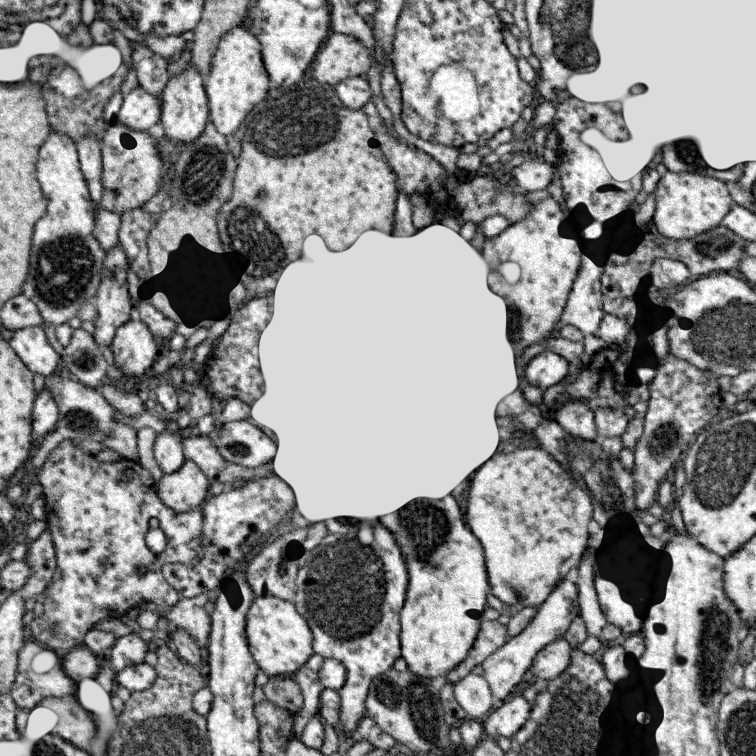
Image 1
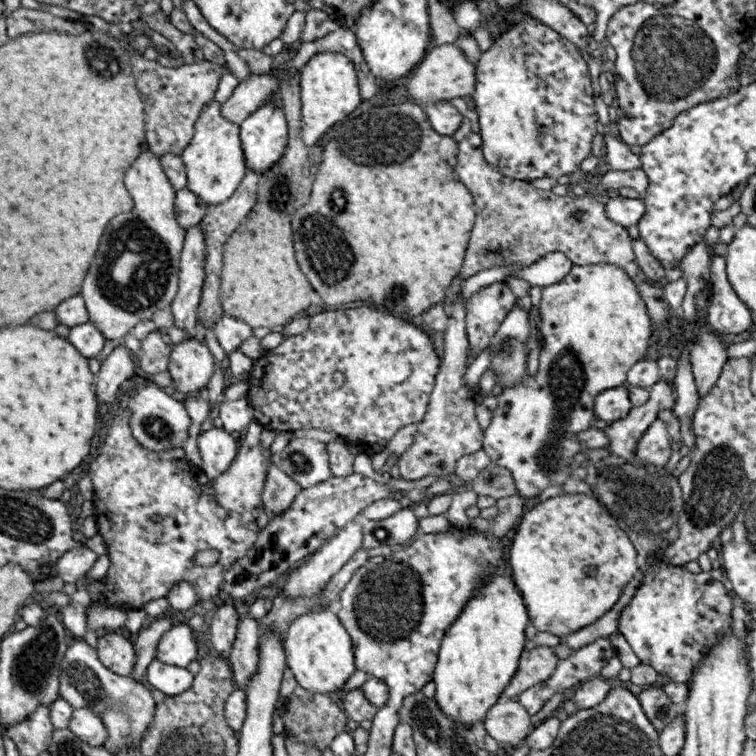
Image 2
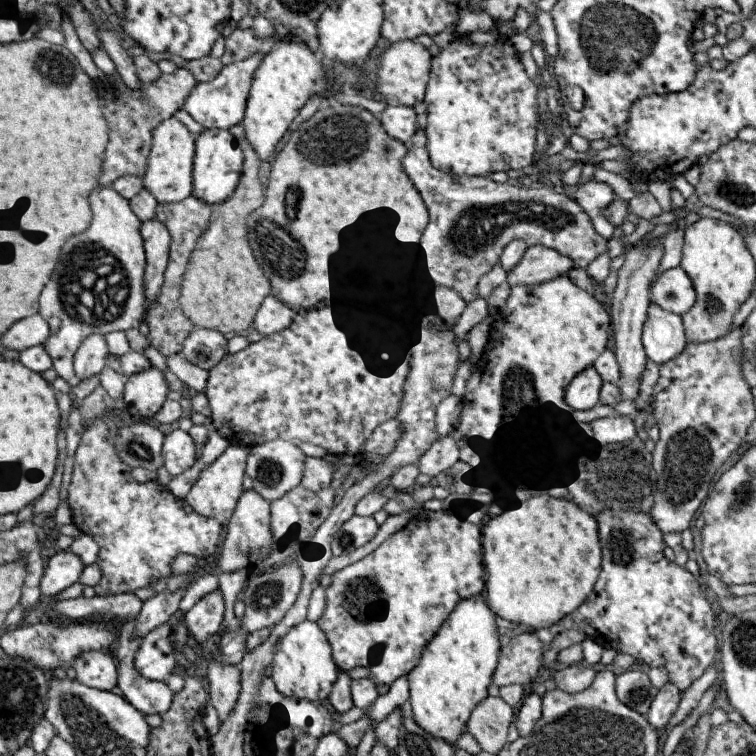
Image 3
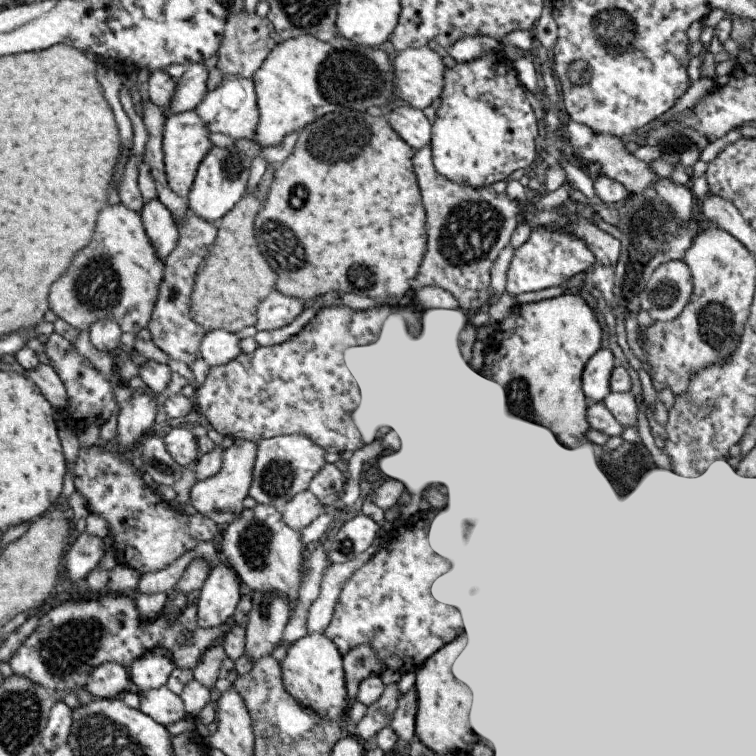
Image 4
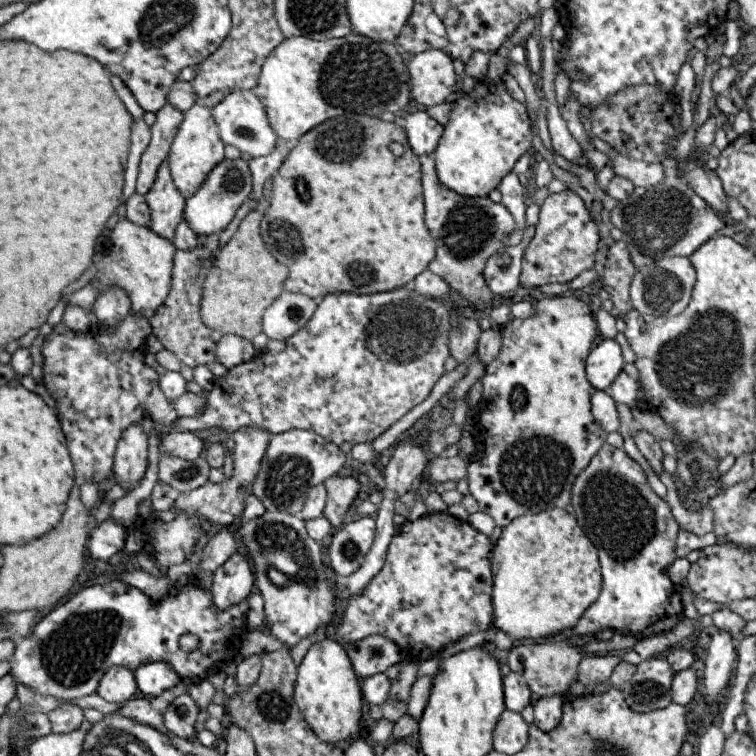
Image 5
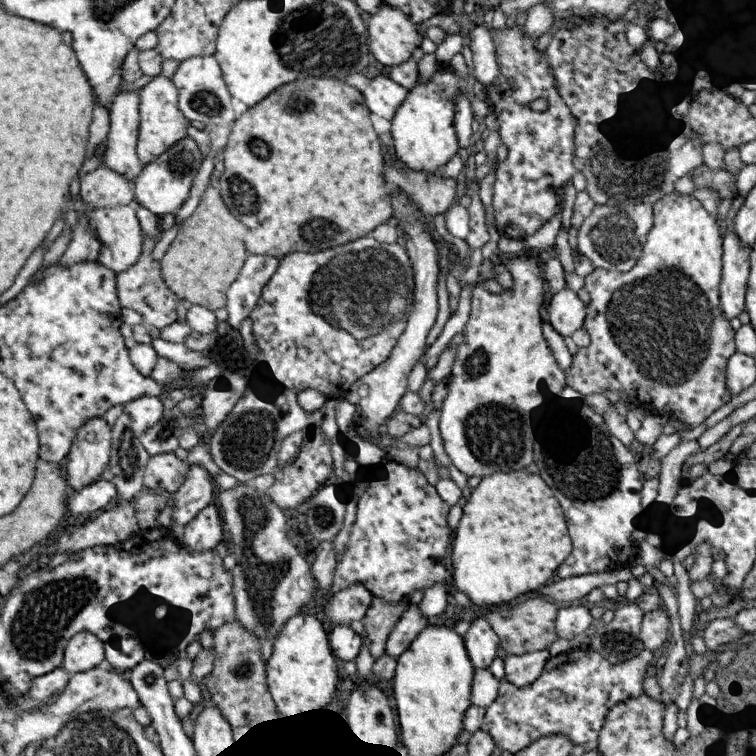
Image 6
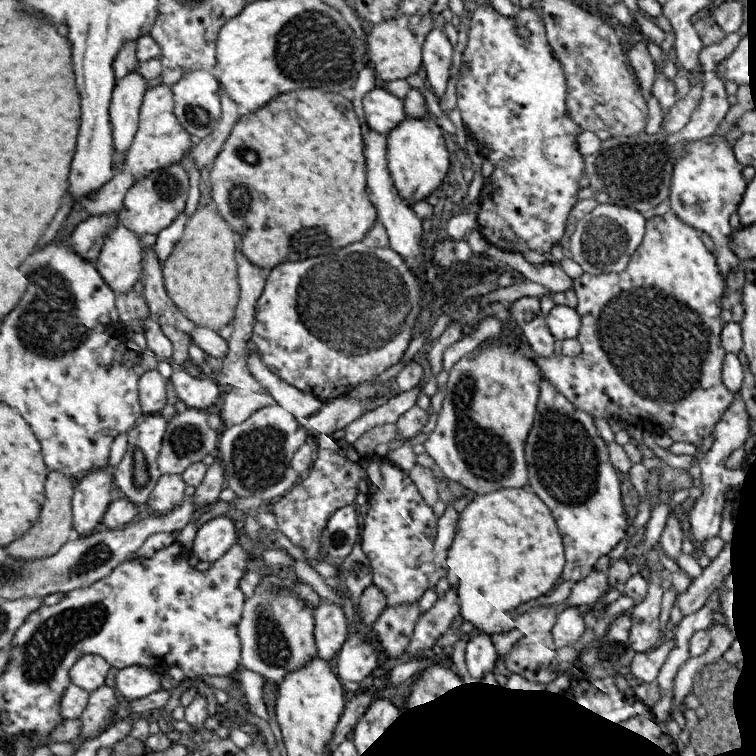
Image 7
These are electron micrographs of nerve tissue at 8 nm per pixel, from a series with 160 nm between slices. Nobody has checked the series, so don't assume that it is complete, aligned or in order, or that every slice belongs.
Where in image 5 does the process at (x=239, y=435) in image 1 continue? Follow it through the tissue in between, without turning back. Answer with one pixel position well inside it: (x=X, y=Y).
(x=295, y=461)

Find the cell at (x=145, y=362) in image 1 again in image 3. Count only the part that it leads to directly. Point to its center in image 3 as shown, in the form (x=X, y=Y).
(x=144, y=392)

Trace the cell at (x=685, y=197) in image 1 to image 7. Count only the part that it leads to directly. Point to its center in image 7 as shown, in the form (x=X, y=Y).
(x=650, y=338)

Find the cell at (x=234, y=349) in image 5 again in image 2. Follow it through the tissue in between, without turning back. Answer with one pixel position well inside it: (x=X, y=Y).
(x=230, y=332)

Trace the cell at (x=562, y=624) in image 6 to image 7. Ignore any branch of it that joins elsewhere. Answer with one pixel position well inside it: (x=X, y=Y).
(x=569, y=628)

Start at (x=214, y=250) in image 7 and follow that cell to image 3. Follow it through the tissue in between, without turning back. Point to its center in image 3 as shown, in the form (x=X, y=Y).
(x=222, y=288)

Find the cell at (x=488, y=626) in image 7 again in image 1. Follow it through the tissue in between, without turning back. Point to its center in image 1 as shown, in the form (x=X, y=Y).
(x=532, y=519)

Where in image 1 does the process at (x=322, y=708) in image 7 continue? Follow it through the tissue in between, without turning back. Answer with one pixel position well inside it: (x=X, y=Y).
(x=278, y=637)

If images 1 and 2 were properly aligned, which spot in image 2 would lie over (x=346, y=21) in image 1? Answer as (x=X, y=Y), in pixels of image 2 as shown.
(x=437, y=41)

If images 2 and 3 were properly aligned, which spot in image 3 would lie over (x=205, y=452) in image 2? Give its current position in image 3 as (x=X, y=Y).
(x=168, y=461)

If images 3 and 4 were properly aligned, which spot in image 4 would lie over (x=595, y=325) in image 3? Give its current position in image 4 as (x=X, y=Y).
(x=595, y=325)

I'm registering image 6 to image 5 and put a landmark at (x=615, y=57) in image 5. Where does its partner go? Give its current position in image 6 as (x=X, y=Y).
(x=563, y=11)

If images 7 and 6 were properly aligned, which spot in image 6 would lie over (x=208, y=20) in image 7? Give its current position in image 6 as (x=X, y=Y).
(x=221, y=9)

